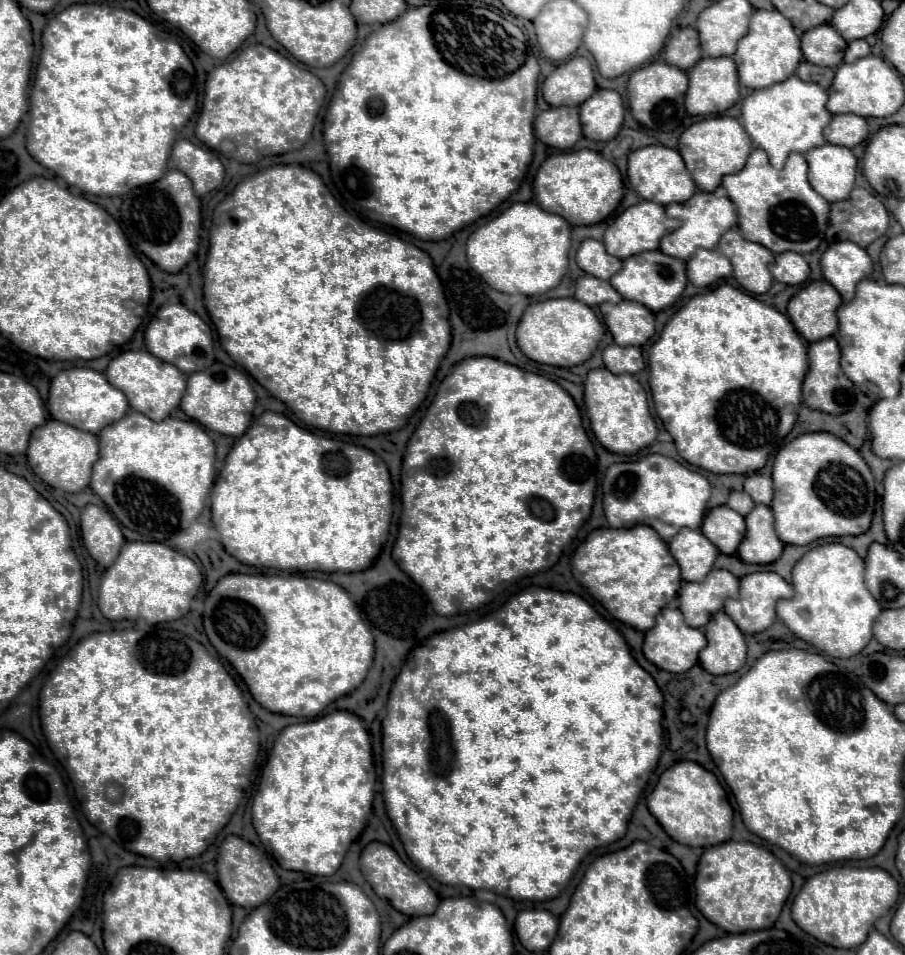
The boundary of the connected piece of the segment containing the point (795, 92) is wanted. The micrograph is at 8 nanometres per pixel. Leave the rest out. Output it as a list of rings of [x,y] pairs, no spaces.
[[[789,76],[785,82],[777,82],[769,88],[753,90],[741,106],[741,124],[749,132],[753,144],[763,148],[773,168],[781,168],[791,152],[807,152],[815,146],[825,144],[823,128],[831,116],[825,108],[827,92],[815,82],[803,82],[797,76]]]

